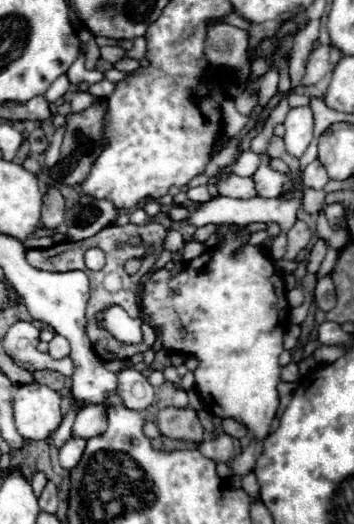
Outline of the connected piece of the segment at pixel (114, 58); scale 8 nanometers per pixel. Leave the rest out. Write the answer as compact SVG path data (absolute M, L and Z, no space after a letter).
M101 46L99 50L101 50L101 58L111 62L111 64L119 62L121 58L125 58L125 50L119 48L119 46Z

